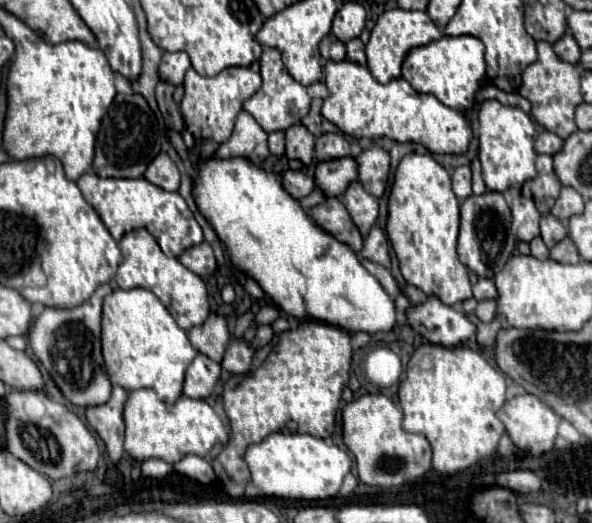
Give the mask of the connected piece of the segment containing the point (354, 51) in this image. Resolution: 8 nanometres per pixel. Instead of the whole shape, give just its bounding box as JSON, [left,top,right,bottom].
[347,38,365,64]

